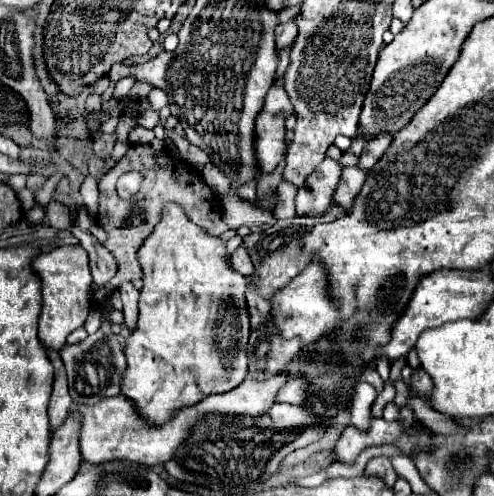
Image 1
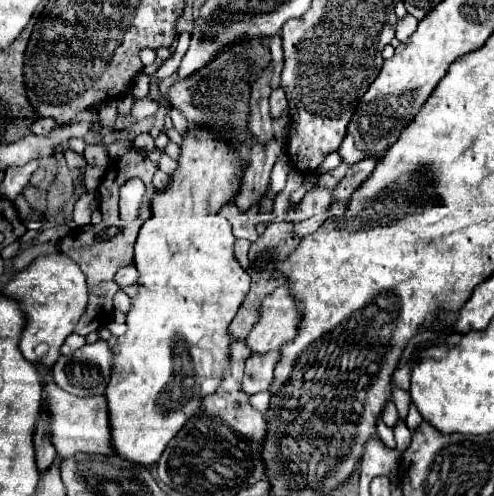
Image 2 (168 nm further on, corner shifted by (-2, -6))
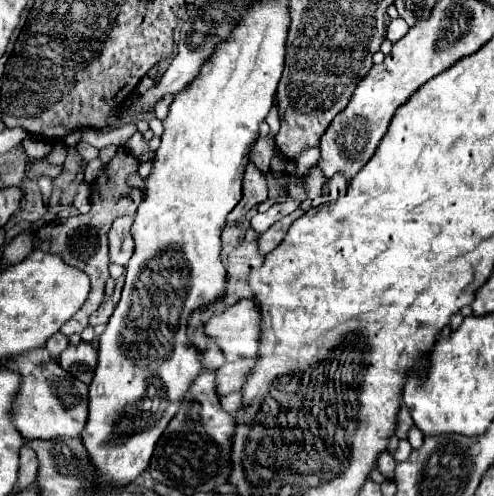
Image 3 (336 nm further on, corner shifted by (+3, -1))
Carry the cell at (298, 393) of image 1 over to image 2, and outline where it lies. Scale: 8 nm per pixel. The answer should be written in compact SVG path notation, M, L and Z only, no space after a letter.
M264 391L264 393L256 393L250 397L250 403L258 409L258 411L268 411L268 403L270 403L270 393Z

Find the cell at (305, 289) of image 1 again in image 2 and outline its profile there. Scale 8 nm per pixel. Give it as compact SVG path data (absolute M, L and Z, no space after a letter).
M282 285L270 293L260 307L260 321L248 333L246 343L252 353L266 353L272 349L282 349L286 343L294 341L298 335L298 323L302 321L302 311L288 285Z

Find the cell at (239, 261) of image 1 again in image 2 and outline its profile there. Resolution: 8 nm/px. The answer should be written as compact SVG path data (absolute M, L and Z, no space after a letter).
M236 239L234 251L236 251L236 259L240 261L240 265L246 269L248 267L248 249L250 249L250 241L246 239Z

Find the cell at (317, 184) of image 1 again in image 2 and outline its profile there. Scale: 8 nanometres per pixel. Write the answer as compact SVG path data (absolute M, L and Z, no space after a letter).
M302 185L300 189L296 189L290 197L290 203L298 205L296 211L300 215L300 219L310 219L312 215L318 215L318 213L324 213L328 209L328 205L332 203L332 193L328 187L314 187L312 191Z

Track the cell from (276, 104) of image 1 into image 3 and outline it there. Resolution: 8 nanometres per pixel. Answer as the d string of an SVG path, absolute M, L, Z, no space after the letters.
M249 164L247 170L245 170L245 176L243 176L243 198L229 212L227 222L239 220L245 212L249 212L253 206L261 204L263 200L267 200L267 180L265 180L265 174L261 174L253 164Z

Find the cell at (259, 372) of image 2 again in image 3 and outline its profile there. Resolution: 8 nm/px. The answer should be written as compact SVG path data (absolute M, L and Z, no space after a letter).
M243 358L243 360L235 360L235 362L225 362L217 372L215 372L215 390L219 396L229 394L229 392L237 392L241 390L245 376L249 374L249 370L253 368L255 360Z

